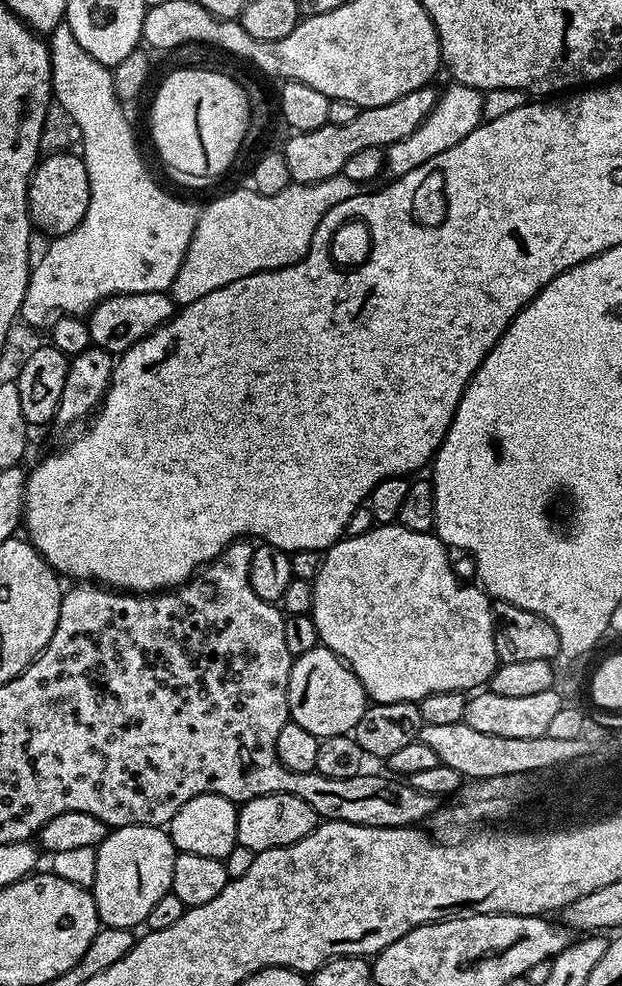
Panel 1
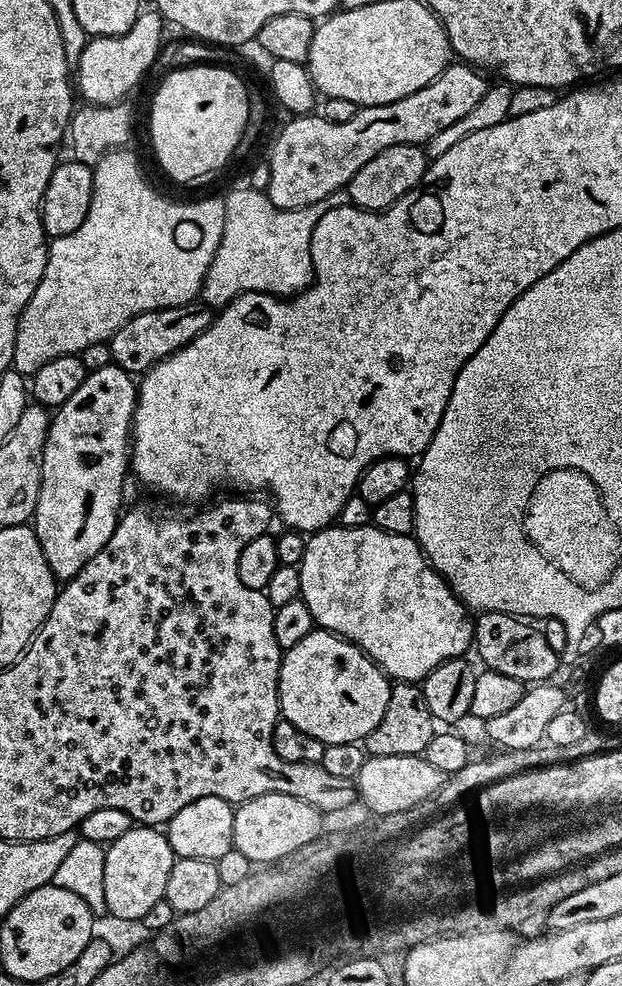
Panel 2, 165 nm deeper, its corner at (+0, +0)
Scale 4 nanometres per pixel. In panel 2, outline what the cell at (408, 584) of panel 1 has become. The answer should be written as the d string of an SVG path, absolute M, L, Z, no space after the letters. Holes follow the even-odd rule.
M329 526L318 532L311 533L307 537L302 554L302 562L298 565L300 569L300 599L310 606L310 614L313 621L323 631L333 632L343 640L356 644L380 667L385 676L396 682L420 682L424 677L429 676L435 668L442 666L447 660L458 660L465 655L464 651L471 649L474 644L474 620L469 609L452 592L452 587L447 584L428 563L424 551L420 549L415 535L403 536L402 534L386 534L386 530L378 530L371 526L367 528L342 528Z

